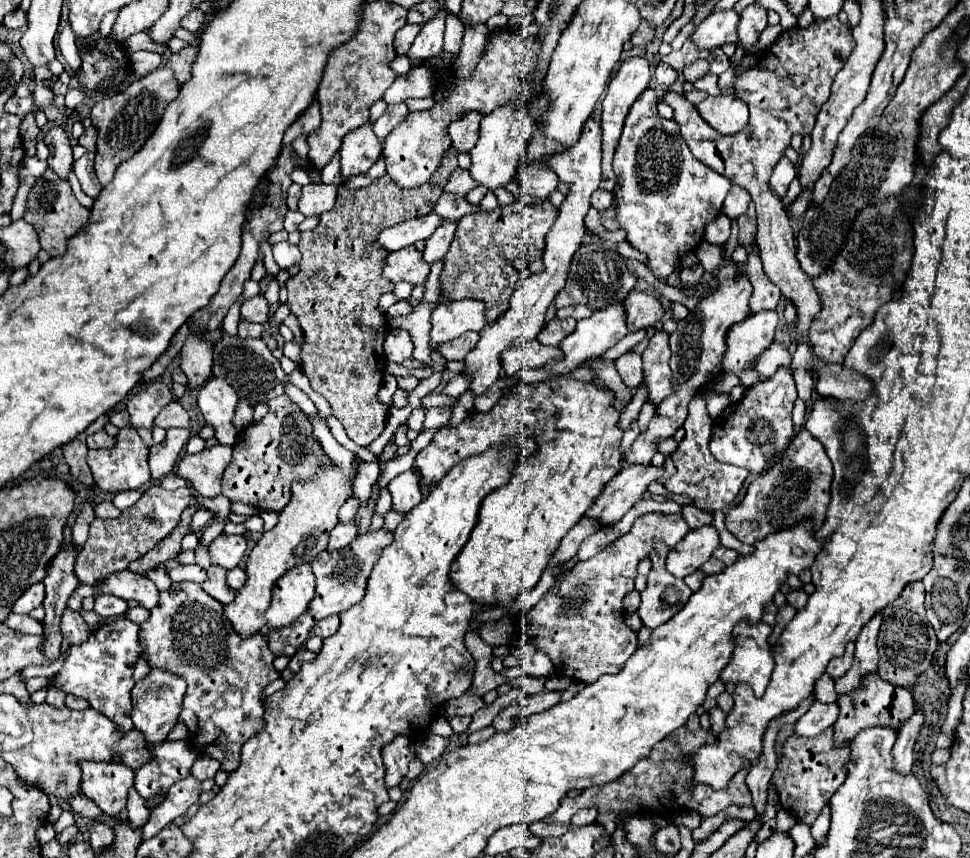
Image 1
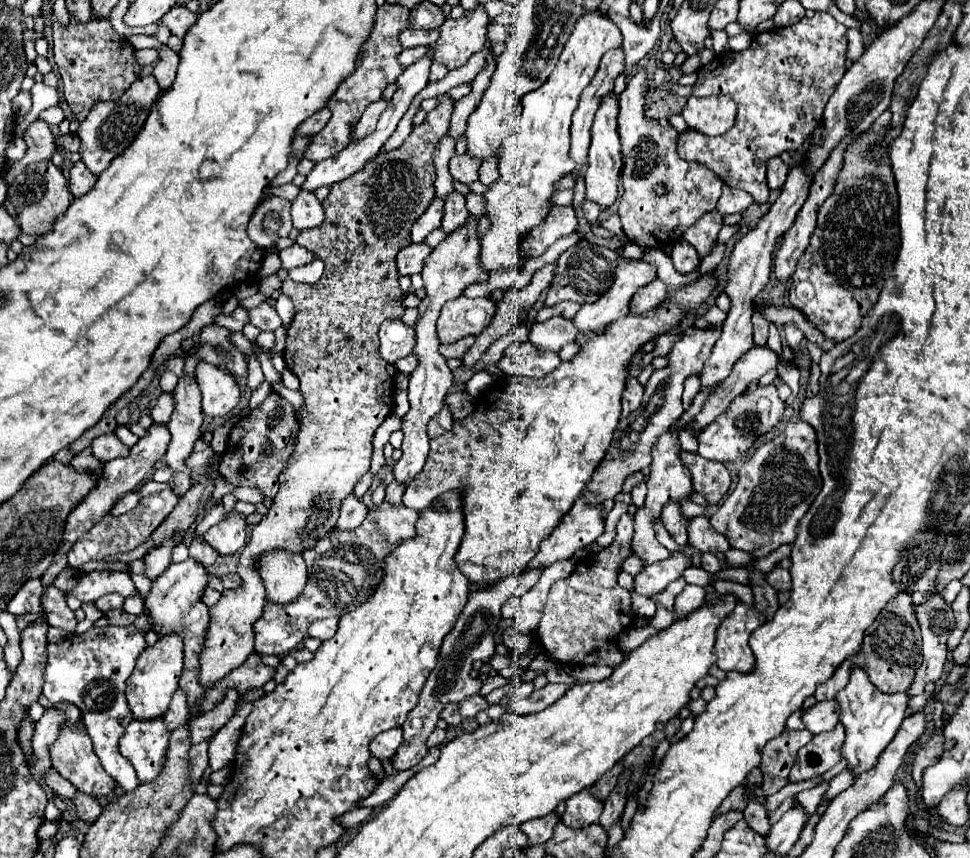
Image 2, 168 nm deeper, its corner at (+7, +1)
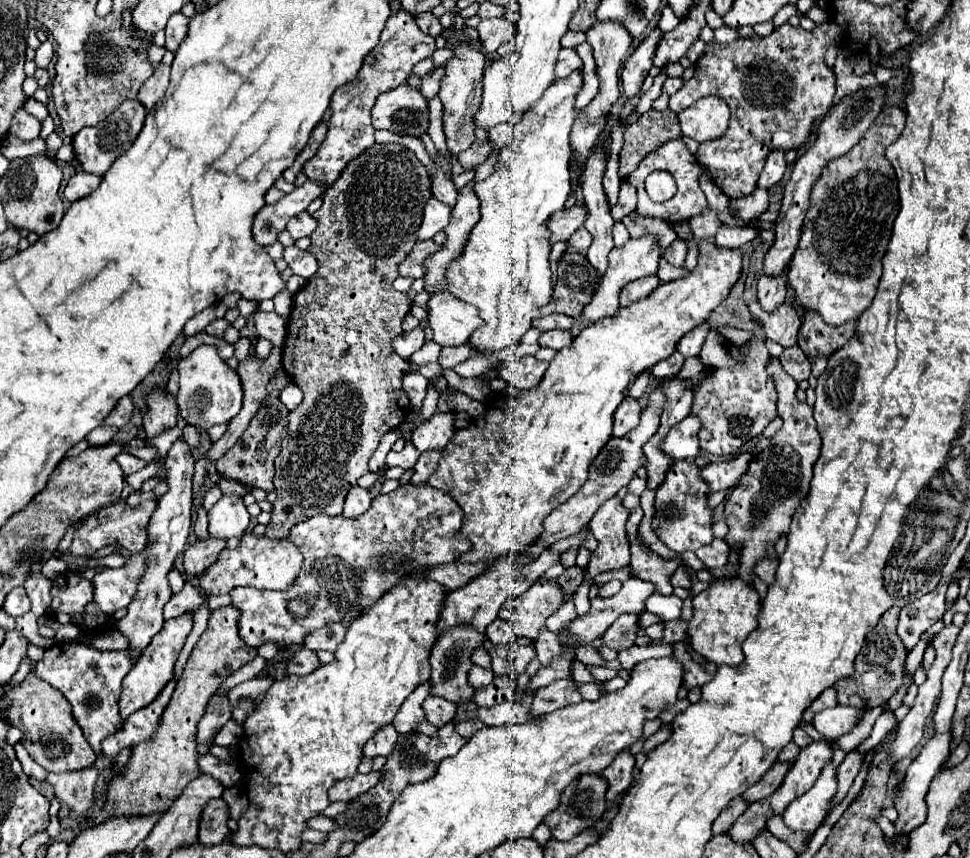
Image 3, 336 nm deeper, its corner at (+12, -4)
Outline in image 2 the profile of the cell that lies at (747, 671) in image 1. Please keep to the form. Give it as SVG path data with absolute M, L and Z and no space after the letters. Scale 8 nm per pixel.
M741 600L733 608L733 612L719 624L715 638L715 654L717 666L725 672L751 672L755 668L755 656L749 648L749 636L755 628L759 628L767 618L743 604Z

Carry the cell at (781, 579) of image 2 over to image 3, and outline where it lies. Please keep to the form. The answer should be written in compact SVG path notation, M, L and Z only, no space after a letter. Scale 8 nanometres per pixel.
M762 559L756 567L756 575L760 577L760 581L764 581L766 585L772 585L774 579L776 579L776 567L778 567L778 561L776 559Z

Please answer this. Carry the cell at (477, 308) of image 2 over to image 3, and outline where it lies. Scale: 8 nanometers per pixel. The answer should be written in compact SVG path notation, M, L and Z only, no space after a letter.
M450 293L432 295L428 309L434 341L442 347L468 343L472 331L482 325L482 319L478 319L478 309Z

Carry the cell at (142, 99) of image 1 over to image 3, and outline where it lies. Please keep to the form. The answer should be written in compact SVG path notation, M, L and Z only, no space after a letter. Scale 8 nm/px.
M126 99L102 123L98 123L96 127L84 127L76 137L72 137L72 147L82 169L92 175L104 175L110 169L110 165L116 161L116 157L120 157L134 143L136 135L144 125L144 117L146 117L146 109L142 107L142 103L136 99Z

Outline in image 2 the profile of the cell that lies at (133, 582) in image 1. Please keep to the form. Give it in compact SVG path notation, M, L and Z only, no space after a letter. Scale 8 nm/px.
M89 572L81 574L77 578L77 584L73 586L71 594L79 598L81 602L95 602L103 594L117 592L121 596L133 596L135 594L135 584L129 574L125 572Z

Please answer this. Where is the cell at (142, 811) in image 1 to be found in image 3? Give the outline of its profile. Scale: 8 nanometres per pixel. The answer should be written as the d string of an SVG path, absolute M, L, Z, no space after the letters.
M72 641L72 643L54 643L44 651L44 657L36 663L34 673L38 679L50 683L58 689L72 705L72 715L76 723L82 727L86 741L90 743L96 757L102 757L100 743L114 735L120 725L118 697L122 689L124 675L132 669L130 649L124 651L102 651L92 645Z

